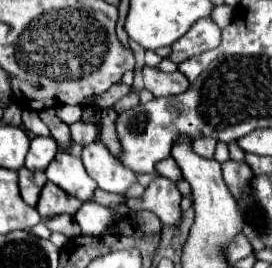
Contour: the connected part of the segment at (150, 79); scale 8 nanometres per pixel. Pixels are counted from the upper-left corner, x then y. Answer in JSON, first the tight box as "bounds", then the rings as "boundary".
{"bounds":[142,65,190,97],"boundary":[[[144,65],[142,69],[144,73],[144,87],[154,95],[154,97],[168,97],[168,95],[178,95],[178,93],[184,93],[190,83],[188,83],[188,77],[180,71],[174,71],[174,73],[164,73],[156,67],[150,67],[150,65]]]}

